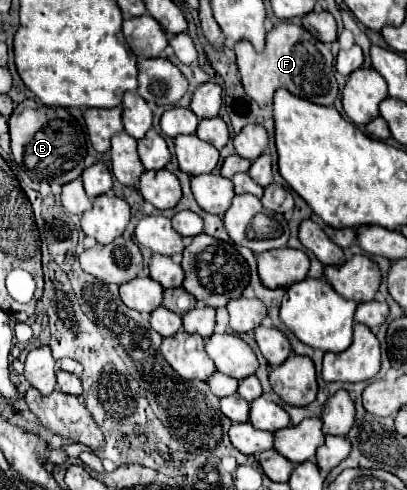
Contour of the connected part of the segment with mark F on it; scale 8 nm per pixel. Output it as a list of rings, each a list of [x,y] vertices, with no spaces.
[[[282,22],[268,32],[264,54],[256,54],[250,42],[238,42],[236,56],[244,90],[260,106],[272,104],[272,96],[278,88],[286,88],[290,94],[322,106],[334,106],[338,98],[338,82],[334,78],[334,58],[330,48],[298,24]]]

